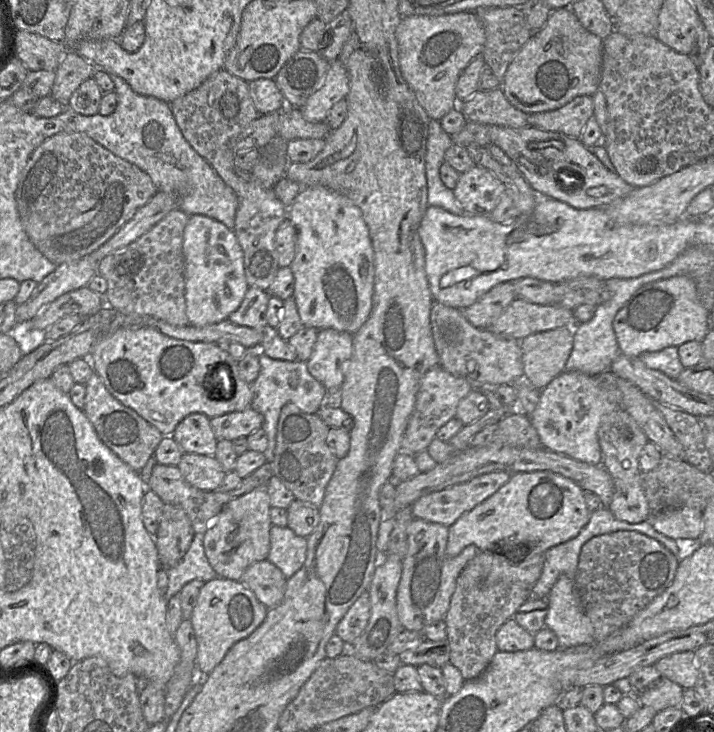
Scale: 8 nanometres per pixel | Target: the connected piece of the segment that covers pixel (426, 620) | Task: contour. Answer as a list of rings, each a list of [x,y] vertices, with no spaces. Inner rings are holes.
[[[413,519],[407,527],[407,552],[402,560],[402,575],[396,592],[397,615],[404,630],[421,632],[425,626],[444,620],[461,571],[479,552],[476,546],[469,545],[457,556],[448,557],[445,554],[448,532],[449,527],[445,525],[420,519]]]

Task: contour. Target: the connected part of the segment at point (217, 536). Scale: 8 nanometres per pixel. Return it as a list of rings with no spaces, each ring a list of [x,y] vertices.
[[[256,488],[228,502],[204,534],[205,556],[220,578],[240,581],[251,564],[267,560],[270,550],[270,498],[266,488]]]

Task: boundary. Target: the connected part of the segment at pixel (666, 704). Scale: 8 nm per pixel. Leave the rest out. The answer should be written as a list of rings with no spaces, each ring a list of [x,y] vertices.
[[[661,676],[643,692],[631,694],[636,695],[641,705],[652,707],[659,712],[670,707],[679,707],[683,691],[680,685]]]

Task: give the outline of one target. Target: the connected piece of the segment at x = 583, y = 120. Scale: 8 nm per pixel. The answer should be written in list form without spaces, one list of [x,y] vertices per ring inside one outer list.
[[[581,95],[564,106],[545,112],[529,113],[528,126],[580,138],[588,121],[594,114],[592,96]]]

